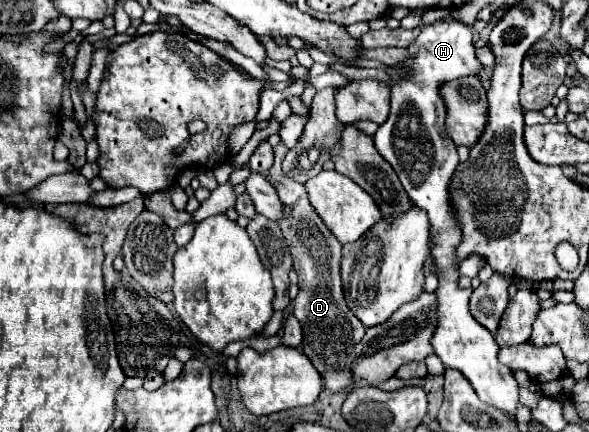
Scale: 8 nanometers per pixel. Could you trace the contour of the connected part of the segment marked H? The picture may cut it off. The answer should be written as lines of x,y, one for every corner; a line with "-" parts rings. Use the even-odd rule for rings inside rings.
456,20
436,22
422,28
420,36
408,46
410,58
402,64
388,66
386,72
392,80
390,86
390,116
376,130
374,146
396,170
404,190
412,202
428,214
430,220
430,254
436,266
436,314
438,324
430,338
436,356
454,370
460,370
474,386
480,400
496,406
508,414
516,412
518,382
512,370
498,362
498,344
494,336
474,320
468,310
472,288
462,290
458,286
458,258
456,248
462,242
458,218
450,202
448,184
456,166
460,164
456,144
446,130
446,106
440,96
440,88
462,76
478,76
484,66
478,62
472,46
472,28
-
400,68
406,74
400,74

